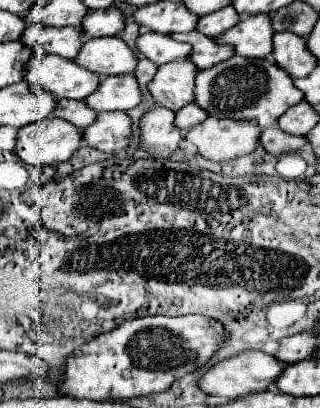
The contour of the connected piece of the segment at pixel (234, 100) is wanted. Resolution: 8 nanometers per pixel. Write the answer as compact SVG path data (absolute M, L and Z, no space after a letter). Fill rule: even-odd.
M233 55L215 67L199 71L195 77L195 103L213 117L257 119L261 127L269 127L299 101L303 101L301 91L293 87L291 75L281 71L281 67L269 59L247 59Z

